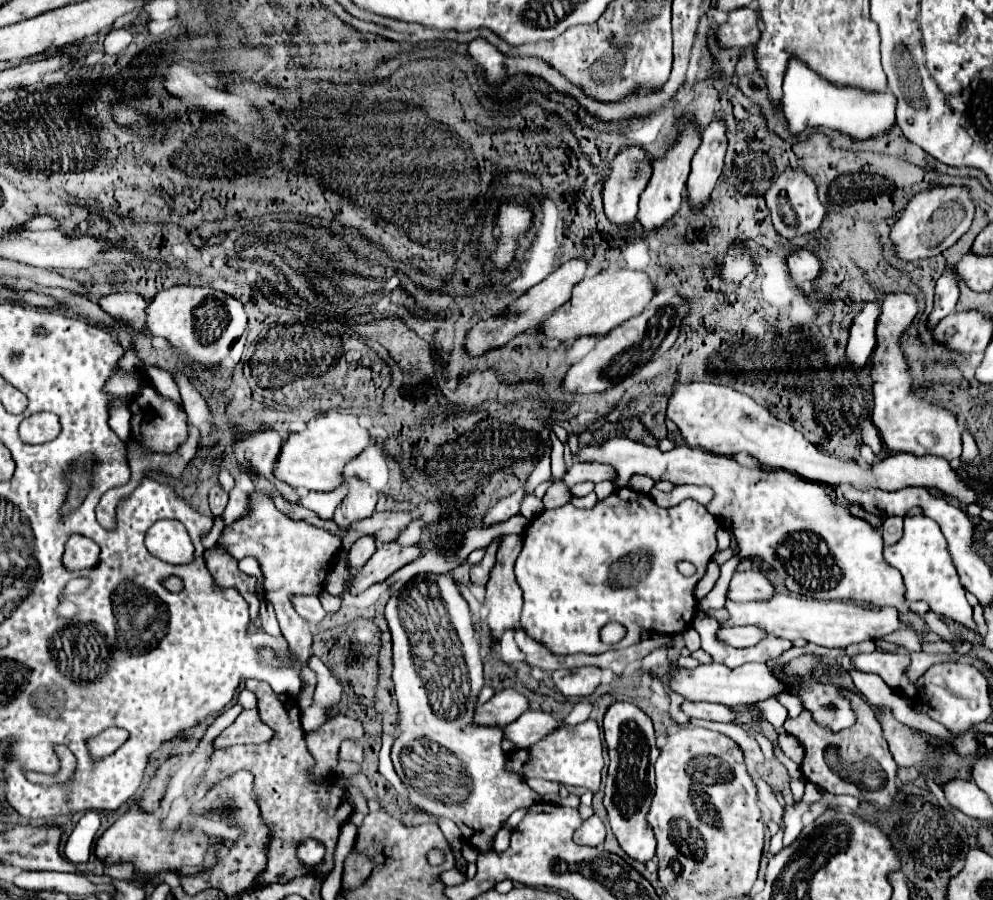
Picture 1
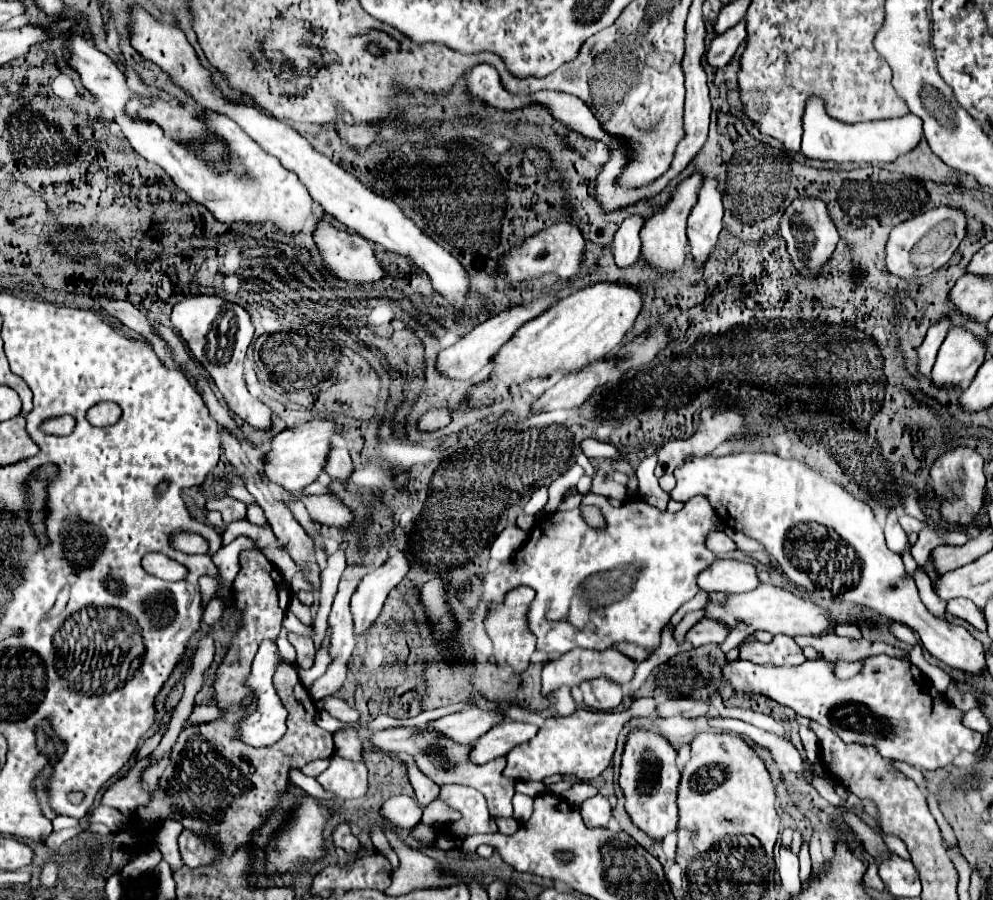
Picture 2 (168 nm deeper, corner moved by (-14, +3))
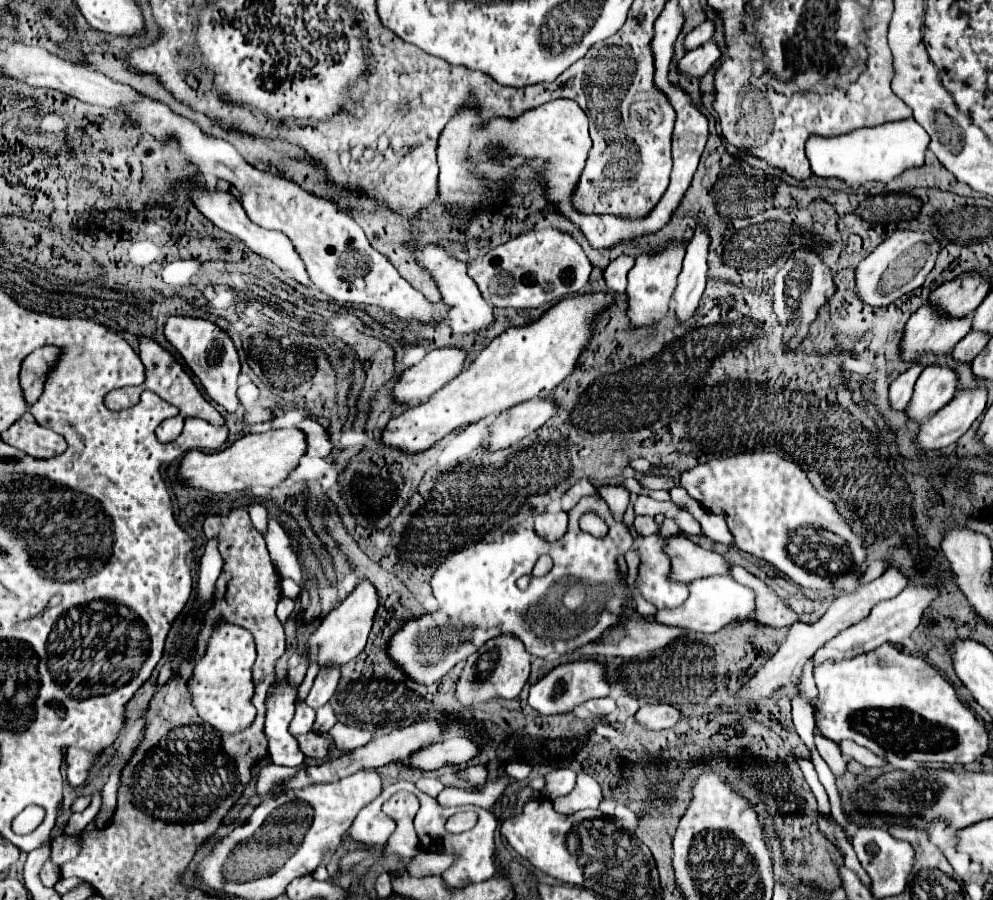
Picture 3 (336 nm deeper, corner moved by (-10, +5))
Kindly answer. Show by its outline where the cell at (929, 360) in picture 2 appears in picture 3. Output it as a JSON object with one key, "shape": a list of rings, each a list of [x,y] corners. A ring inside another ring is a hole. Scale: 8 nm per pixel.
{"shape":[[[913,363],[909,371],[905,371],[903,375],[899,375],[891,387],[889,387],[889,407],[893,411],[903,411],[911,399],[913,393],[913,385],[917,381],[917,377],[921,375],[923,367],[919,363]]]}

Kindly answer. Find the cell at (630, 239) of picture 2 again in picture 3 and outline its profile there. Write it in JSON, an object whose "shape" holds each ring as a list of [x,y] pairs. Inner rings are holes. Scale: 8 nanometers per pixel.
{"shape":[[[619,257],[615,259],[603,273],[603,279],[605,279],[605,285],[609,291],[613,293],[625,293],[625,287],[627,287],[627,273],[629,269],[633,267],[635,259],[631,257]]]}

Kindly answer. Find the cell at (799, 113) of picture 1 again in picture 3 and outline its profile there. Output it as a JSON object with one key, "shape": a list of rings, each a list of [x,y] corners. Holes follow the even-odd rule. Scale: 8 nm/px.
{"shape":[[[905,119],[867,129],[855,129],[841,137],[811,137],[811,141],[807,141],[807,159],[811,163],[811,171],[823,179],[833,177],[851,187],[861,187],[869,181],[887,185],[903,171],[923,165],[927,145],[929,137],[925,129],[915,119]]]}

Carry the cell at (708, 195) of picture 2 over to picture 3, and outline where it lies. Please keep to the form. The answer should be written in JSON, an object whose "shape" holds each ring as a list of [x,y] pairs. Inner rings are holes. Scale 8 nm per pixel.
{"shape":[[[697,229],[695,237],[687,245],[687,253],[683,259],[683,271],[679,273],[677,287],[673,293],[673,303],[671,303],[671,309],[681,325],[687,323],[695,315],[695,309],[699,307],[701,295],[705,291],[709,243],[711,241],[707,233]]]}

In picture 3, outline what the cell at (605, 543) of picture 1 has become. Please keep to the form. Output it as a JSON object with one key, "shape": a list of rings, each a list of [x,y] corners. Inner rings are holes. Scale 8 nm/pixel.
{"shape":[[[585,497],[569,511],[569,529],[559,541],[547,543],[537,537],[531,527],[511,527],[503,533],[501,541],[477,543],[451,553],[439,561],[431,577],[431,589],[443,615],[423,615],[401,625],[387,643],[387,655],[395,665],[403,667],[413,681],[431,685],[459,661],[465,661],[473,653],[473,647],[479,649],[497,635],[517,637],[523,641],[527,653],[541,659],[573,653],[597,641],[609,627],[619,623],[621,607],[627,603],[631,605],[631,591],[617,567],[617,555],[629,549],[639,549],[641,553],[637,579],[641,595],[657,609],[679,607],[689,595],[687,585],[667,577],[671,565],[663,553],[665,539],[669,535],[679,535],[679,525],[673,519],[665,519],[659,531],[659,535],[633,539],[623,523],[615,523],[603,499]],[[589,511],[607,523],[609,531],[603,539],[579,529],[581,515]],[[541,555],[553,559],[553,569],[543,577],[535,577],[527,591],[519,591],[517,579],[531,573]],[[575,583],[581,587],[579,593],[583,599],[577,607],[567,609],[561,595],[567,595],[569,587],[575,587]],[[557,589],[563,589],[563,593],[557,595]]]}

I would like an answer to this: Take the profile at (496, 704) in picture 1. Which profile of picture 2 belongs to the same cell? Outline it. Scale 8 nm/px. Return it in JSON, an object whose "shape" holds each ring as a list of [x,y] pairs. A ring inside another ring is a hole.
{"shape":[[[469,707],[453,715],[445,715],[425,727],[437,729],[451,737],[457,743],[473,743],[479,739],[479,735],[485,735],[495,723],[501,723],[505,719],[505,711],[499,709],[481,709],[481,707]]]}

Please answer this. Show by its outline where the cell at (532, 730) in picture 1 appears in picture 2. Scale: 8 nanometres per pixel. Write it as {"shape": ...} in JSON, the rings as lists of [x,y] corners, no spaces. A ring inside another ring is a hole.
{"shape":[[[503,721],[501,725],[493,727],[489,733],[479,737],[473,743],[471,761],[473,763],[487,763],[495,757],[507,755],[519,743],[527,743],[539,733],[539,727],[533,723],[511,723]]]}

